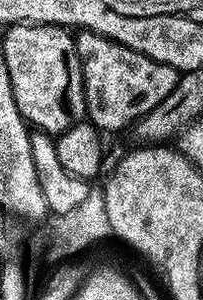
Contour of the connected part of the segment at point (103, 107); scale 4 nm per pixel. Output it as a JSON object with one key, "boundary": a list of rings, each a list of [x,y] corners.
{"boundary":[[[83,30],[75,36],[74,42],[84,77],[83,110],[88,111],[87,122],[101,133],[124,131],[128,126],[139,124],[180,88],[181,72],[140,51]]]}

